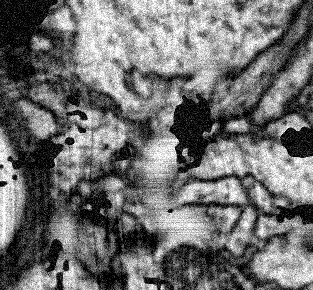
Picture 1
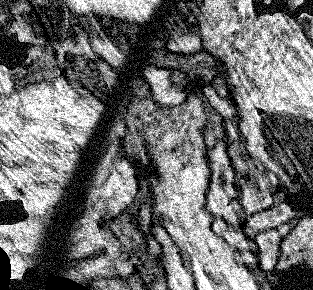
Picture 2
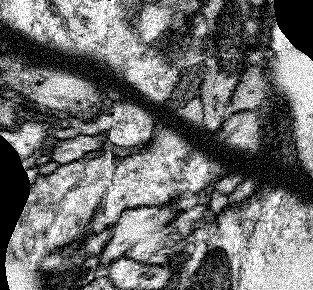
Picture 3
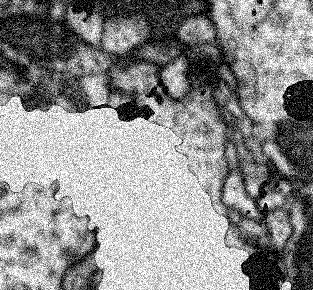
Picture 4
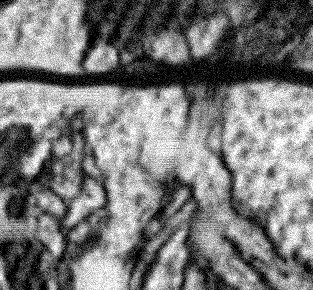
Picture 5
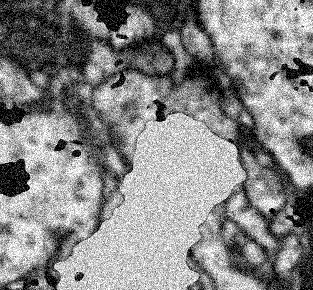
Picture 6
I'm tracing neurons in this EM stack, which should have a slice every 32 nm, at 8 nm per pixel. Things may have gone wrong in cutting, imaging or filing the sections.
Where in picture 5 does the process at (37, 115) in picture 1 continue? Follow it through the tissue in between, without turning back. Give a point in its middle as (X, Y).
(205, 38)

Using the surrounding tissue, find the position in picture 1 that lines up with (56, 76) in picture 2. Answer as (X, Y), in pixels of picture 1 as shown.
(73, 69)

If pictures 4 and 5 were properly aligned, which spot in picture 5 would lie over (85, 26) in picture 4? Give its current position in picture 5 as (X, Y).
(206, 45)

